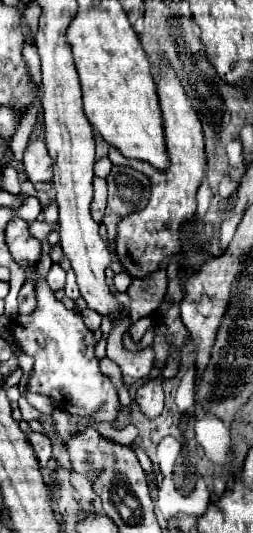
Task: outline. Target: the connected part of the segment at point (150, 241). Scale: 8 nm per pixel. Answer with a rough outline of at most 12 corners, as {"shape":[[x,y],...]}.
{"shape":[[179,79],[157,85],[169,169],[123,159],[151,181],[119,223],[115,253],[137,279],[181,249],[207,171],[203,131]]}

